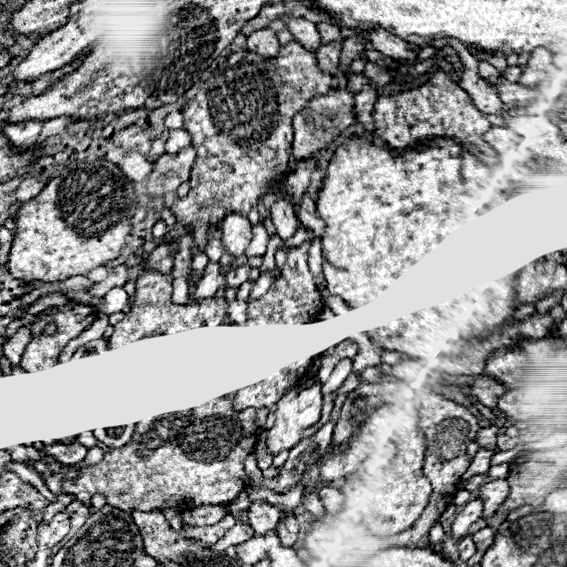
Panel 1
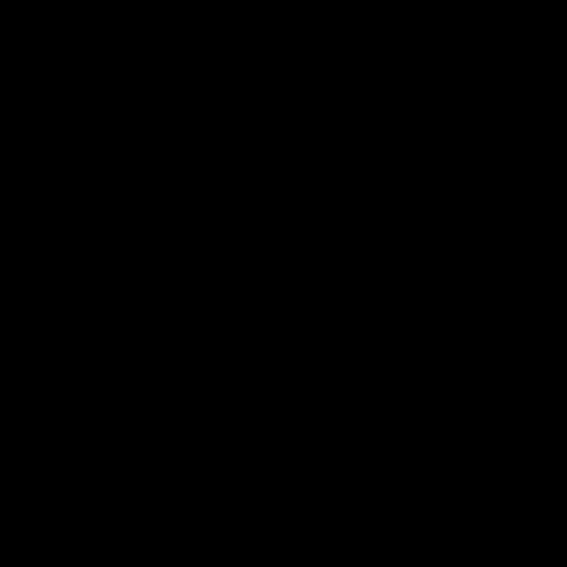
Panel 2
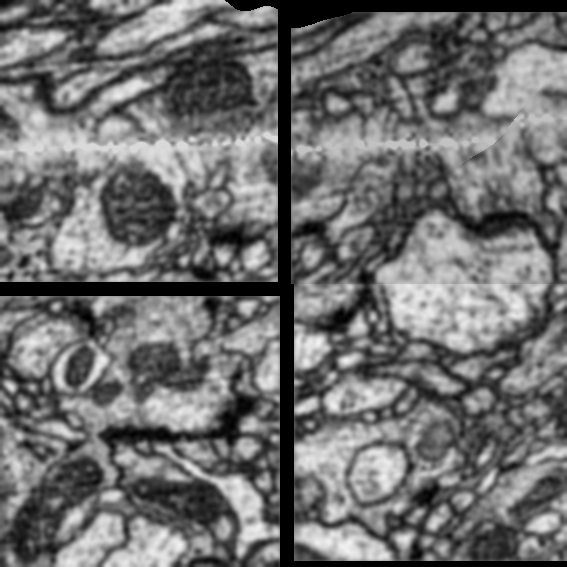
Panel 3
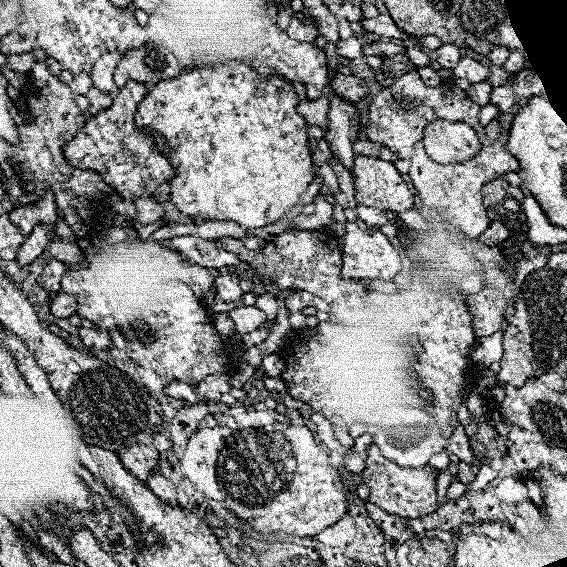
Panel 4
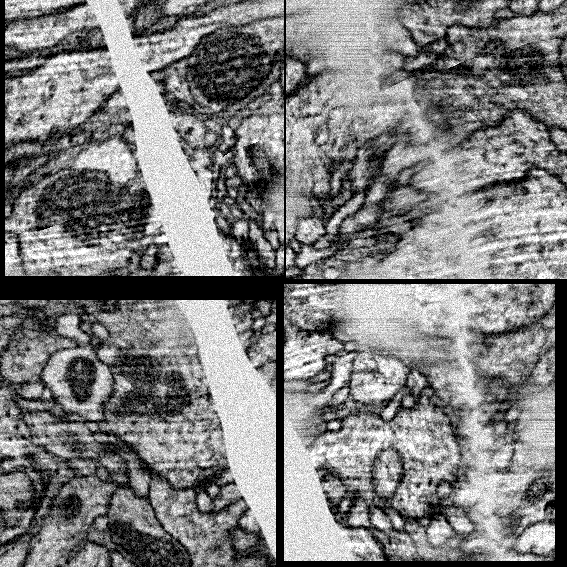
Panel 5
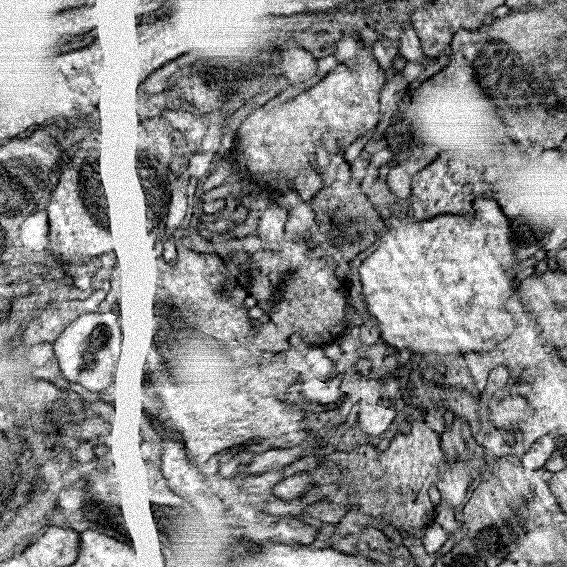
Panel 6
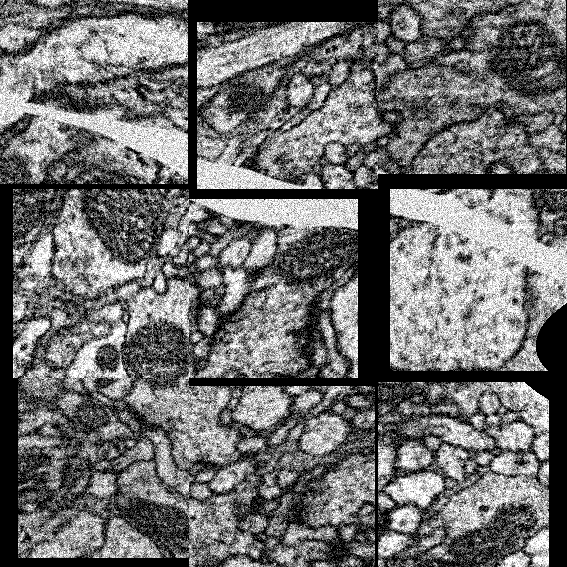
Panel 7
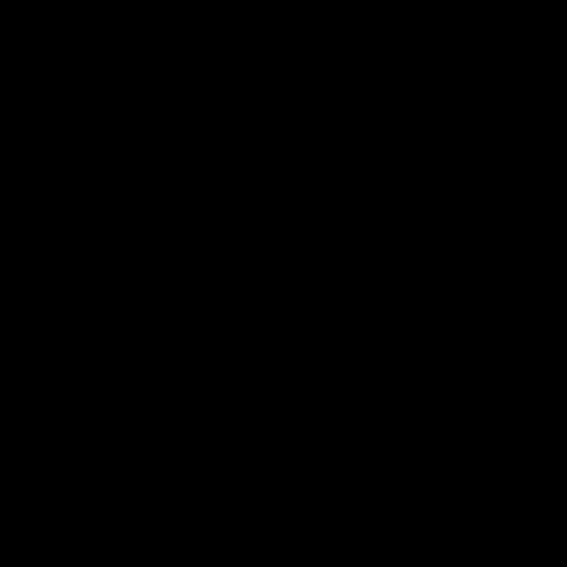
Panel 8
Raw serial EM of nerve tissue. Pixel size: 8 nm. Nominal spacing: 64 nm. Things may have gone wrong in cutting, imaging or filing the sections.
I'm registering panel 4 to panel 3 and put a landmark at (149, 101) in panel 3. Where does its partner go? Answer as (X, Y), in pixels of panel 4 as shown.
(133, 465)

